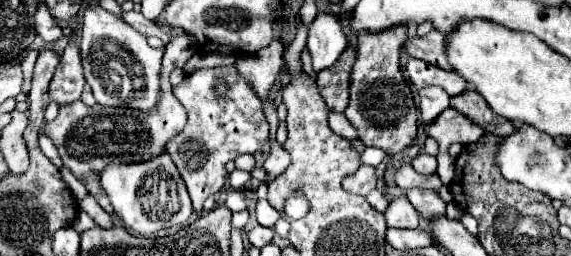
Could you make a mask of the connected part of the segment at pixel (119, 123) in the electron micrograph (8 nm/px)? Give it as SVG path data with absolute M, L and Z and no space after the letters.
M181 34L175 36L163 56L161 64L161 92L159 92L159 104L149 110L131 110L131 108L111 108L111 106L85 106L81 100L75 100L71 104L63 104L59 108L59 116L53 122L47 122L43 126L43 134L47 134L53 144L57 146L65 168L71 170L71 174L83 182L87 192L99 202L99 206L113 216L113 208L103 192L99 188L99 168L105 168L107 164L129 164L131 160L149 160L159 156L165 150L167 140L171 140L177 134L177 128L183 128L187 122L187 112L175 100L169 84L169 74L175 68L183 68L187 60L197 52L197 44L191 36Z

